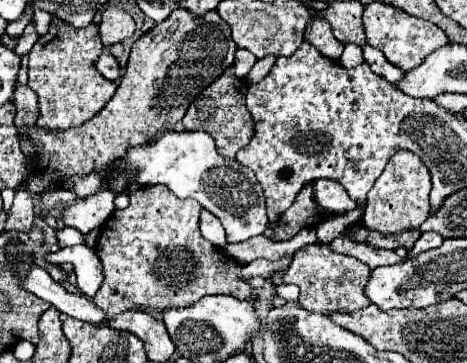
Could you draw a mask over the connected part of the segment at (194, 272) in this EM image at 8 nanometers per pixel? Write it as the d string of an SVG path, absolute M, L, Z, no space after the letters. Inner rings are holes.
M165 186L139 188L129 198L131 204L125 210L115 210L101 226L101 236L95 244L105 278L93 302L107 316L129 308L187 308L205 294L229 294L239 300L249 300L253 298L251 278L263 276L271 280L275 272L283 272L289 266L289 258L275 262L257 258L249 264L229 258L221 248L201 236L201 204L197 200L181 200Z

